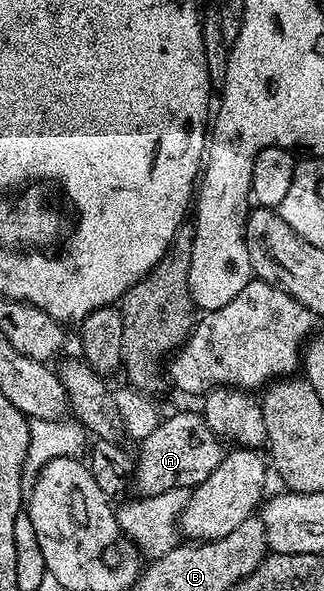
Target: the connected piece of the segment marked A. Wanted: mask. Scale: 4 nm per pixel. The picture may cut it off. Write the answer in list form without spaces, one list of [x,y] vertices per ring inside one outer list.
[[[190,410],[184,411],[183,414],[174,414],[171,418],[170,415],[163,417],[156,432],[152,432],[152,436],[141,439],[140,446],[142,451],[136,454],[132,482],[135,487],[138,485],[137,493],[142,496],[199,486],[204,480],[208,480],[208,476],[212,476],[212,472],[216,472],[224,457],[223,439],[214,434],[201,413],[193,414]]]

